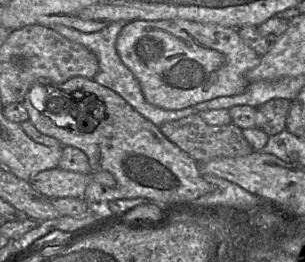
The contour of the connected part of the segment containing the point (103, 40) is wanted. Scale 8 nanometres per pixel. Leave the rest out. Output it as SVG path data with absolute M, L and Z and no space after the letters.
M113 22L104 29L95 33L82 33L74 28L67 27L64 25L55 25L52 27L52 29L60 35L66 37L67 39L76 43L80 43L87 49L92 51L96 55L99 63L99 71L97 75L93 78L93 80L96 83L108 89L111 89L112 91L119 94L138 113L151 121L157 127L160 128L166 122L179 120L181 118L185 118L198 113L194 107L188 107L181 110L165 110L151 105L146 101L138 79L124 65L116 50L117 37L127 23L129 22Z

